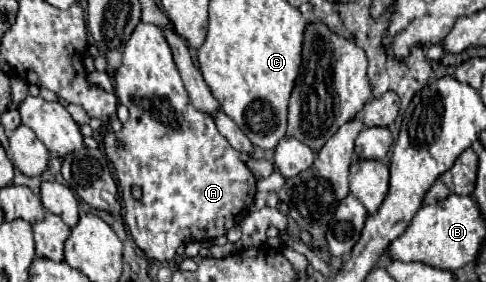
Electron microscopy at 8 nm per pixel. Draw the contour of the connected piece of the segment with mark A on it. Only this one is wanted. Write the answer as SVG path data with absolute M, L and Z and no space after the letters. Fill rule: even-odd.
M140 23L140 25L134 29L130 41L126 43L122 65L118 67L118 71L116 71L116 75L114 75L114 83L116 83L116 87L114 87L114 89L116 89L116 97L118 97L120 103L124 103L124 105L128 107L130 119L122 125L122 129L120 129L118 133L110 133L110 131L104 133L104 149L106 149L108 159L114 163L116 179L118 179L118 185L120 185L120 191L122 191L124 223L126 223L126 227L130 229L130 235L132 235L134 243L144 251L144 255L146 255L148 259L154 259L154 261L170 261L170 259L174 257L176 249L178 249L180 245L184 245L184 243L192 243L192 241L212 241L212 239L216 239L216 237L220 237L220 235L226 235L234 225L238 225L238 223L248 215L248 211L250 211L250 207L252 207L252 203L254 203L256 179L254 179L252 171L246 167L246 163L242 163L240 153L234 151L234 149L228 145L228 141L218 133L218 129L216 129L212 117L210 117L208 113L198 111L198 109L190 103L190 97L186 95L186 89L184 89L182 79L180 79L180 75L178 75L178 69L176 69L176 65L174 65L174 61L172 61L170 47L168 47L164 35L162 35L162 31L160 31L156 25ZM118 141L124 141L124 143L126 143L126 147L120 149L120 151L118 151L118 145L116 145ZM132 185L140 185L140 189L142 189L142 199L140 199L140 201L130 199L130 189L132 189Z

